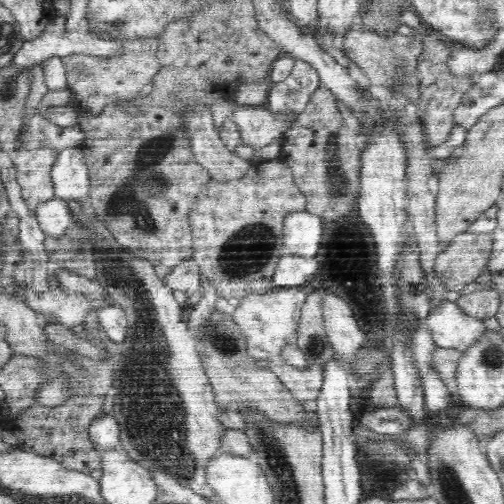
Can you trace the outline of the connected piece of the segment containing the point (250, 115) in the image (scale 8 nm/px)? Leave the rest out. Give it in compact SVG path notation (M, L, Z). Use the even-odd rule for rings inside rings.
M266 104L258 106L237 105L230 120L238 124L244 144L252 148L262 148L274 140L282 139L282 134L294 124L296 113L287 112L287 117L276 117Z

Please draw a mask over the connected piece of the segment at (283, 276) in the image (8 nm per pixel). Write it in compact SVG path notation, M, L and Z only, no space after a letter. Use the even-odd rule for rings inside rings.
M282 255L273 277L274 289L283 287L298 287L300 284L306 284L316 276L319 262L314 258L304 258L300 256Z

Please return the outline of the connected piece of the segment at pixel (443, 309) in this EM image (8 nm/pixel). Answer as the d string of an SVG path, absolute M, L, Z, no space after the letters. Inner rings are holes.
M450 299L431 309L426 318L426 329L430 331L432 341L438 347L455 348L464 352L484 332L485 326L483 320L464 313L462 309L458 308L457 302Z

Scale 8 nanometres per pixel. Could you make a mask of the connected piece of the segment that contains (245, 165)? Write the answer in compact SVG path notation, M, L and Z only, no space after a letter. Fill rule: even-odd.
M196 105L193 111L184 111L181 114L183 126L185 126L189 134L194 160L200 166L203 166L214 180L236 180L238 177L244 176L252 165L268 161L265 159L256 159L254 156L249 160L245 160L238 157L235 153L230 153L225 147L220 134L214 128L212 116L210 107L206 107L206 105Z

